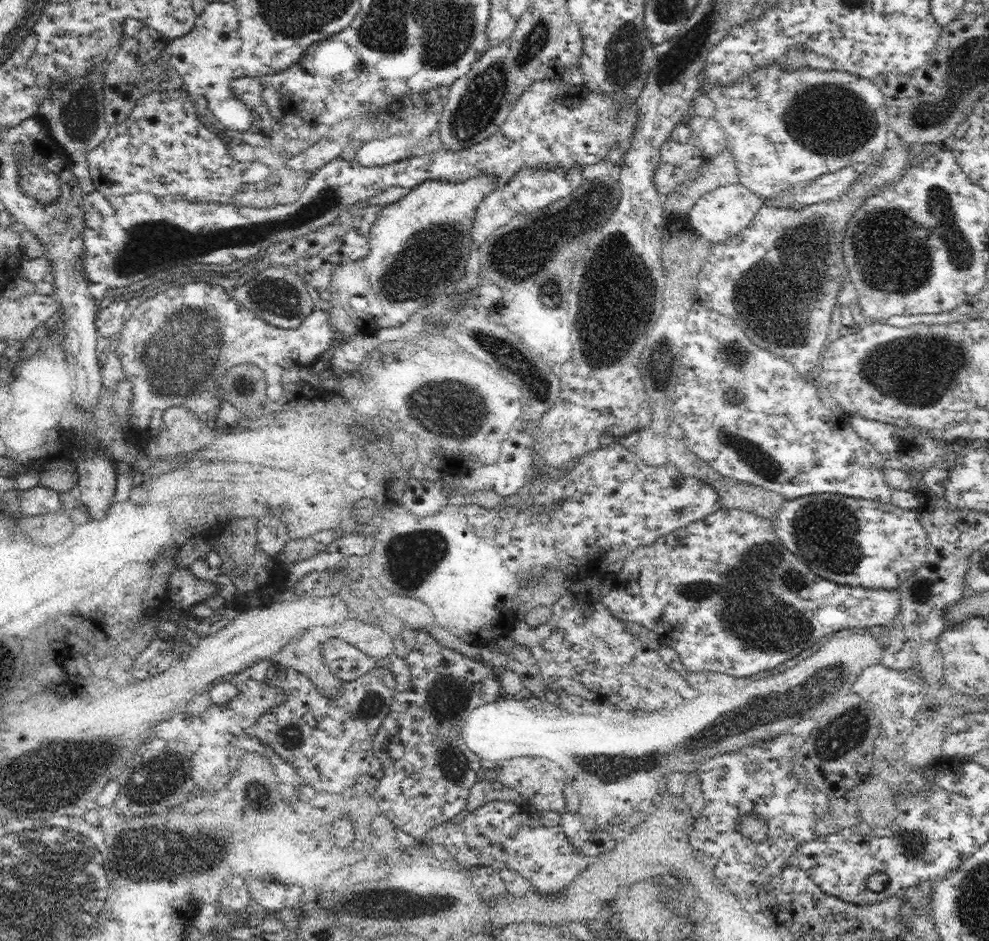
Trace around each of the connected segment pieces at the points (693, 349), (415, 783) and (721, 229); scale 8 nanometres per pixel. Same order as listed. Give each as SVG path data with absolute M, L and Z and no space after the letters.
M693 302L689 304L660 304L660 312L658 314L686 314L686 320L676 326L676 324L670 324L668 326L668 334L664 334L664 338L668 340L672 352L680 354L680 361L677 371L677 386L675 387L676 396L674 396L674 412L672 412L672 420L678 422L684 430L684 442L688 446L690 452L694 452L696 456L700 456L702 460L706 460L716 472L719 472L720 476L724 475L734 480L740 480L740 482L750 482L750 484L760 484L762 488L768 488L768 490L774 490L782 496L788 496L788 500L792 500L794 496L801 498L802 496L810 496L812 494L822 493L837 493L844 496L850 496L853 498L869 499L874 501L880 501L880 503L892 504L902 509L917 509L917 496L916 493L906 490L898 490L898 488L890 487L884 481L884 467L887 466L883 456L874 448L874 445L870 441L862 439L850 425L848 424L848 432L842 432L840 430L840 422L842 417L836 417L829 409L825 401L825 396L821 391L817 382L814 380L804 380L799 375L798 370L794 365L787 362L783 357L771 353L767 350L758 348L756 344L752 344L748 340L747 336L744 336L744 332L740 330L740 327L732 322L729 316L722 315L714 310L710 310L705 306L702 306L699 302Z
M427 630L419 631L416 645L405 659L398 658L392 651L385 659L376 661L353 644L338 638L328 638L327 642L322 644L322 655L328 669L342 681L356 680L357 676L376 666L390 669L394 674L396 686L393 703L373 742L376 758L380 758L384 764L384 778L380 780L374 798L378 798L378 806L398 828L415 838L422 838L422 842L427 842L426 832L429 832L432 826L461 817L468 804L470 788L478 782L476 776L482 766L482 759L464 744L459 734L465 718L473 708L480 704L490 704L502 696L503 687L499 677L488 663L474 661L458 651L441 646Z
M734 181L732 184L726 184L726 186L710 191L710 194L706 194L706 198L700 198L690 210L690 222L700 232L702 238L714 243L723 243L730 237L740 234L752 222L761 206L766 203L749 188Z

